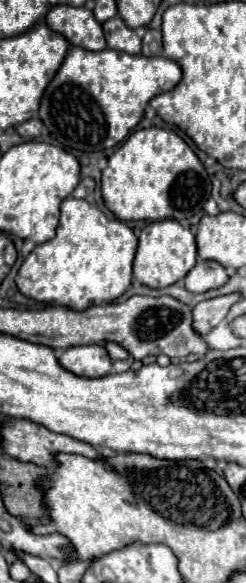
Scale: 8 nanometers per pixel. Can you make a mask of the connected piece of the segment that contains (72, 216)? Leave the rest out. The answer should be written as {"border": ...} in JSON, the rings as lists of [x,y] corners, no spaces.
{"border":[[[66,197],[60,213],[56,237],[36,245],[24,259],[16,275],[20,293],[34,301],[78,311],[118,299],[132,281],[132,259],[138,247],[134,231],[118,219],[108,219],[96,205],[84,199]]]}

